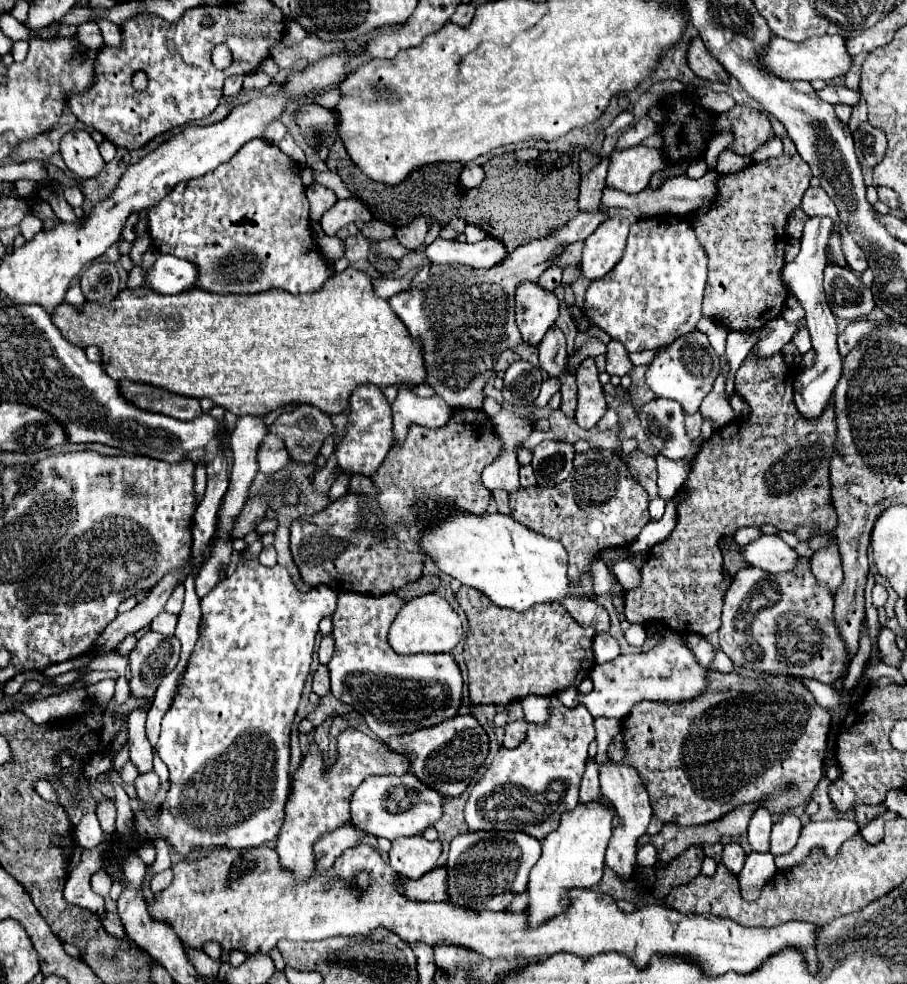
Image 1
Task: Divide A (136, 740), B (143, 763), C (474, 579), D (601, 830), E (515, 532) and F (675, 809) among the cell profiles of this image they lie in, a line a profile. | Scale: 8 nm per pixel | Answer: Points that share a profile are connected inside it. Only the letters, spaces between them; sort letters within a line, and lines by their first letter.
A B
C E
D
F

